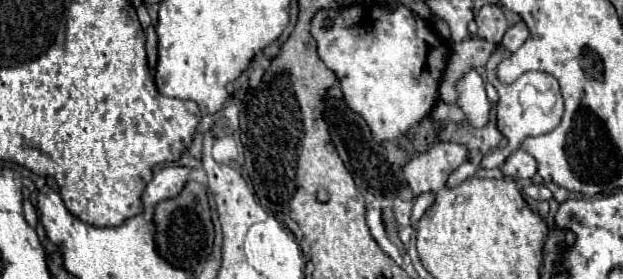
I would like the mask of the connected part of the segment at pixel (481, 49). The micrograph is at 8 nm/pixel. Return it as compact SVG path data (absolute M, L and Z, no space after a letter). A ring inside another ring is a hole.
M465 38L457 44L451 46L451 52L447 56L447 68L443 72L441 84L439 84L439 94L445 102L455 102L457 94L455 94L455 82L469 72L471 68L479 68L485 66L491 52L495 50L495 44L489 44L483 38Z

